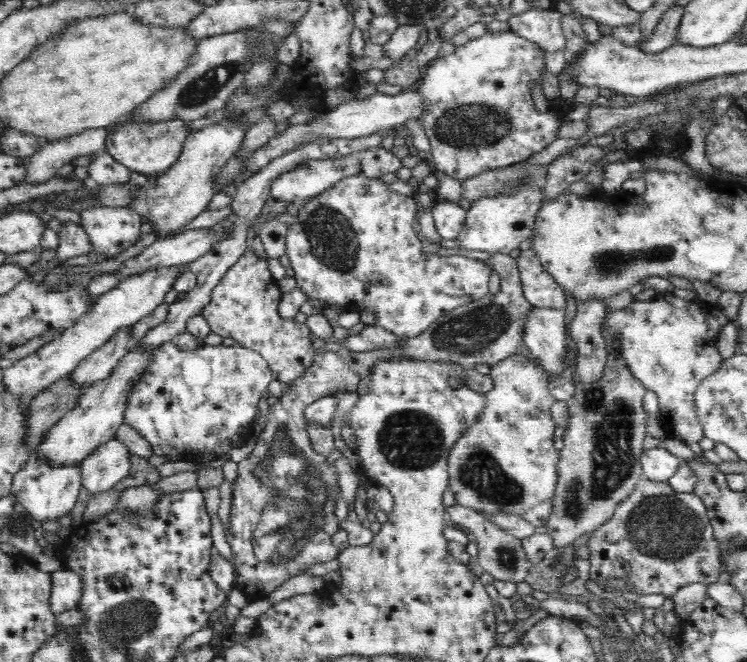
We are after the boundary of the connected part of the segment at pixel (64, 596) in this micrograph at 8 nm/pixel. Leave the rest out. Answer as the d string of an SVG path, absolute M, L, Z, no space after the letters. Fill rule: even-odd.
M63 568L52 573L52 611L54 615L78 607L84 598L85 582L72 570Z

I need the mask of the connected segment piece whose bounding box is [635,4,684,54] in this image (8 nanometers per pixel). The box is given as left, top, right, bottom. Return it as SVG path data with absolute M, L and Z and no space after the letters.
M680 5L671 6L655 26L653 33L646 41L637 42L635 48L646 54L658 54L676 44L678 27L684 14L684 7Z

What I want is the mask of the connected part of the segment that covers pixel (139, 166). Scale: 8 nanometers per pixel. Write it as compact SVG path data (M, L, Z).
M124 119L124 124L118 124L110 132L110 136L106 140L106 152L130 171L145 176L160 175L167 172L170 166L178 161L184 140L192 132L183 120L168 120L168 122L156 122L156 124L152 122L135 124L130 119Z

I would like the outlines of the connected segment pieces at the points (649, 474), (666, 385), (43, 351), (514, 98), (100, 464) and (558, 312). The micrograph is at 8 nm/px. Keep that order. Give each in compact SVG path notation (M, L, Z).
M656 447L643 451L641 461L644 478L656 482L667 482L676 474L682 457L668 452L664 447Z
M668 291L658 293L650 301L634 300L623 309L608 308L605 324L609 326L609 338L619 340L621 355L633 376L657 396L657 416L666 429L665 439L690 444L705 437L697 419L695 389L722 364L716 348L717 335L731 320L731 314L714 304L697 299L686 301Z
M192 264L158 268L139 275L128 277L116 287L98 296L82 318L78 318L70 328L60 333L58 338L42 345L37 351L18 360L9 368L3 370L3 382L12 394L22 397L26 407L37 396L38 392L46 390L56 380L71 374L73 370L94 350L108 342L112 334L118 330L136 324L138 320L148 316L157 306L164 304L166 292L173 288L176 279L184 272L190 272Z
M509 30L503 33L488 32L464 46L455 47L452 54L438 57L428 65L418 89L423 112L419 122L430 139L430 152L438 171L464 181L484 171L526 161L558 139L563 118L575 104L570 104L566 111L560 107L550 107L546 114L540 114L534 108L532 88L536 88L538 82L541 83L542 72L546 72L544 54L546 51L541 46Z
M114 438L101 444L88 458L83 460L80 468L80 482L88 491L90 498L107 490L126 489L126 476L130 466L130 454L122 441Z
M533 307L530 311L528 322L525 324L524 342L529 348L529 352L540 360L540 364L546 372L553 374L552 376L564 377L567 372L566 358L568 356L568 340L569 333L566 325L565 308L539 309Z

